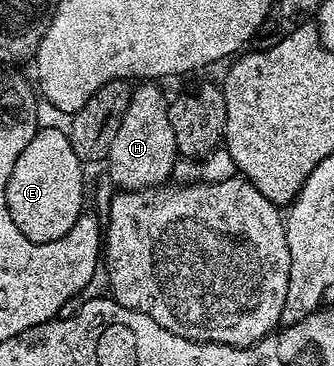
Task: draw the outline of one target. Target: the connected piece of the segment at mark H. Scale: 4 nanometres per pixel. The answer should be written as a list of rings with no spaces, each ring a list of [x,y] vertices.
[[[144,80],[133,89],[130,108],[122,116],[122,128],[118,128],[114,144],[110,144],[108,174],[121,191],[156,190],[172,178],[172,169],[178,164],[174,128],[168,115],[169,99],[156,86],[159,85],[155,81]]]

